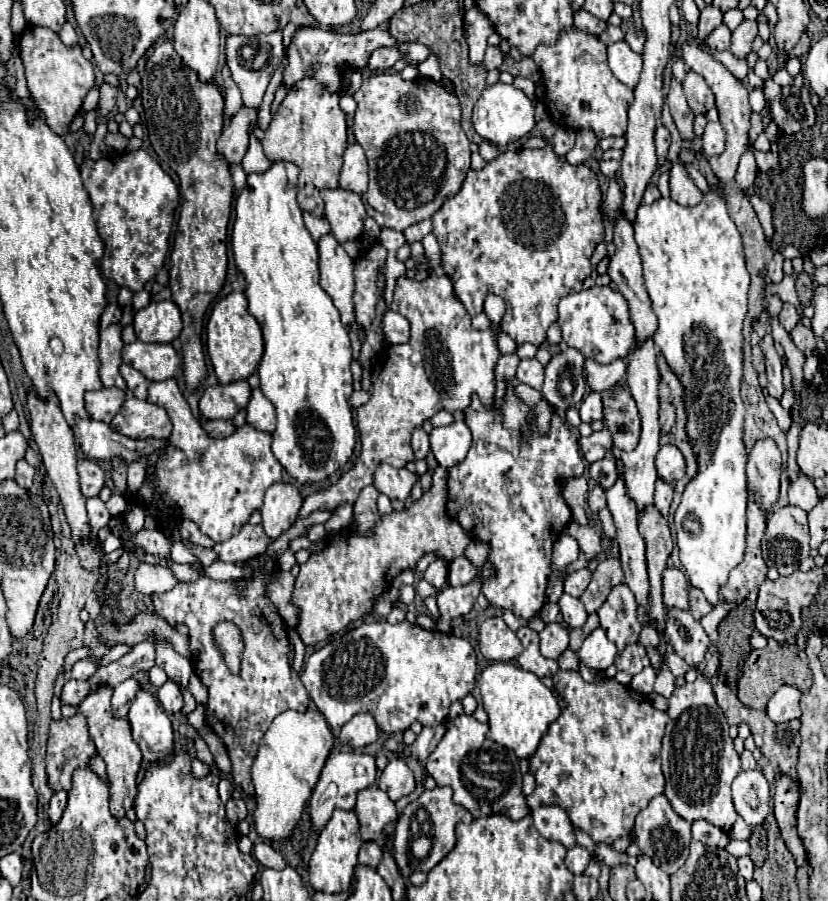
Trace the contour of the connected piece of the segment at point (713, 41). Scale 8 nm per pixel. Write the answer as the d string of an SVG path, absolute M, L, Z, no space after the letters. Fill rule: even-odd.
M725 24L717 26L717 28L705 38L705 44L711 46L711 48L715 48L715 50L729 50L729 42L731 42L731 30L729 30Z

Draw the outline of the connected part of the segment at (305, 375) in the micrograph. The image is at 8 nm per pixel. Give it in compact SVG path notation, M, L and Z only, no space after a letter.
M275 162L275 164L271 164L271 168L265 174L249 174L247 176L247 186L243 188L243 192L239 194L237 204L235 204L235 224L233 224L231 246L233 246L233 254L235 254L235 264L237 264L239 272L249 282L247 290L245 290L245 296L249 300L249 312L255 316L255 320L259 322L259 326L263 330L265 352L263 352L263 358L261 358L257 374L261 378L261 392L273 402L273 406L277 410L277 428L273 432L273 446L271 446L271 450L273 450L275 458L281 462L281 466L289 472L289 476L295 482L311 486L311 484L325 484L337 470L341 470L353 458L357 432L355 432L355 424L353 424L353 412L351 412L351 406L349 406L349 396L353 394L351 370L349 370L351 360L353 360L353 356L351 356L351 342L349 342L347 328L339 320L337 308L333 306L333 302L327 296L327 292L319 286L319 268L317 268L319 252L317 252L317 244L313 242L311 234L307 232L307 228L303 224L303 212L301 212L301 208L299 208L299 204L295 200L295 196L297 196L297 174L299 174L299 168L295 164Z

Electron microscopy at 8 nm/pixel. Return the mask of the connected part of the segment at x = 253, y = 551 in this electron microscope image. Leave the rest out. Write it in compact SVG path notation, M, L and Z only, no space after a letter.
M245 524L239 534L217 544L215 552L219 554L219 560L223 560L223 562L245 562L245 560L255 558L261 552L265 552L265 548L269 544L271 544L271 540L267 538L267 534L263 532L261 526Z

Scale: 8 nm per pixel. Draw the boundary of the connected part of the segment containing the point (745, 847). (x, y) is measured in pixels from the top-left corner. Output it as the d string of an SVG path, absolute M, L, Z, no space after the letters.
M729 840L729 844L727 844L727 848L725 848L729 854L733 854L735 858L741 858L741 856L747 856L749 852L751 852L751 848L749 848L749 842L741 842L741 840Z

